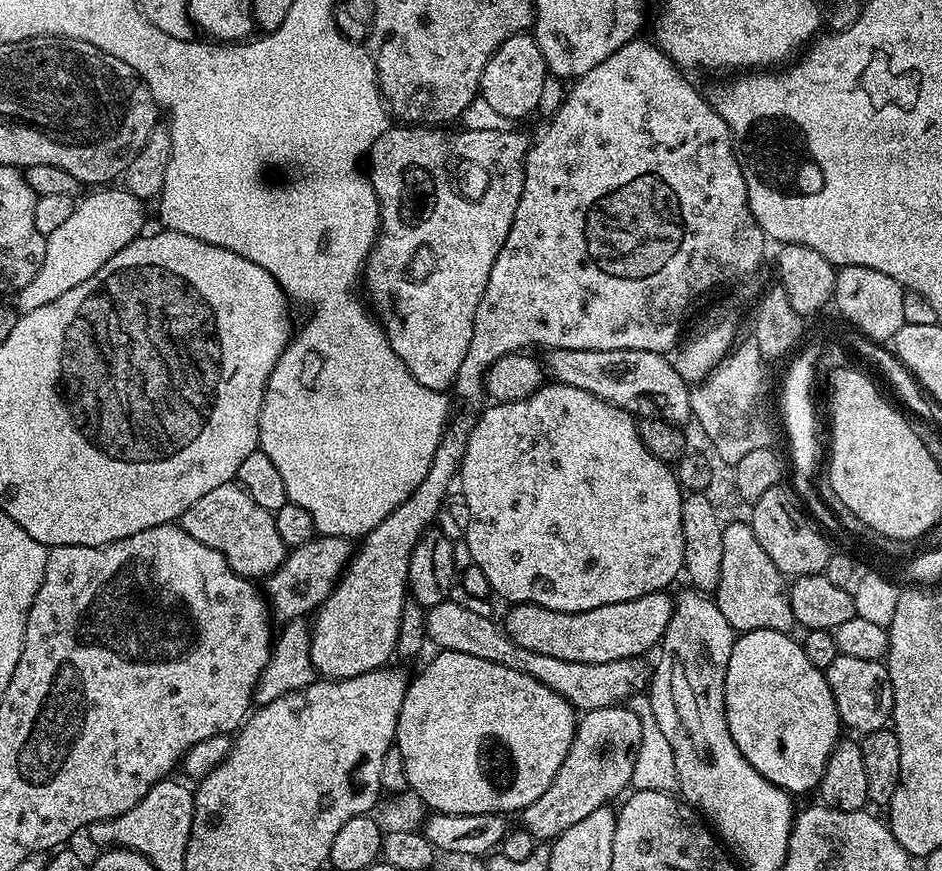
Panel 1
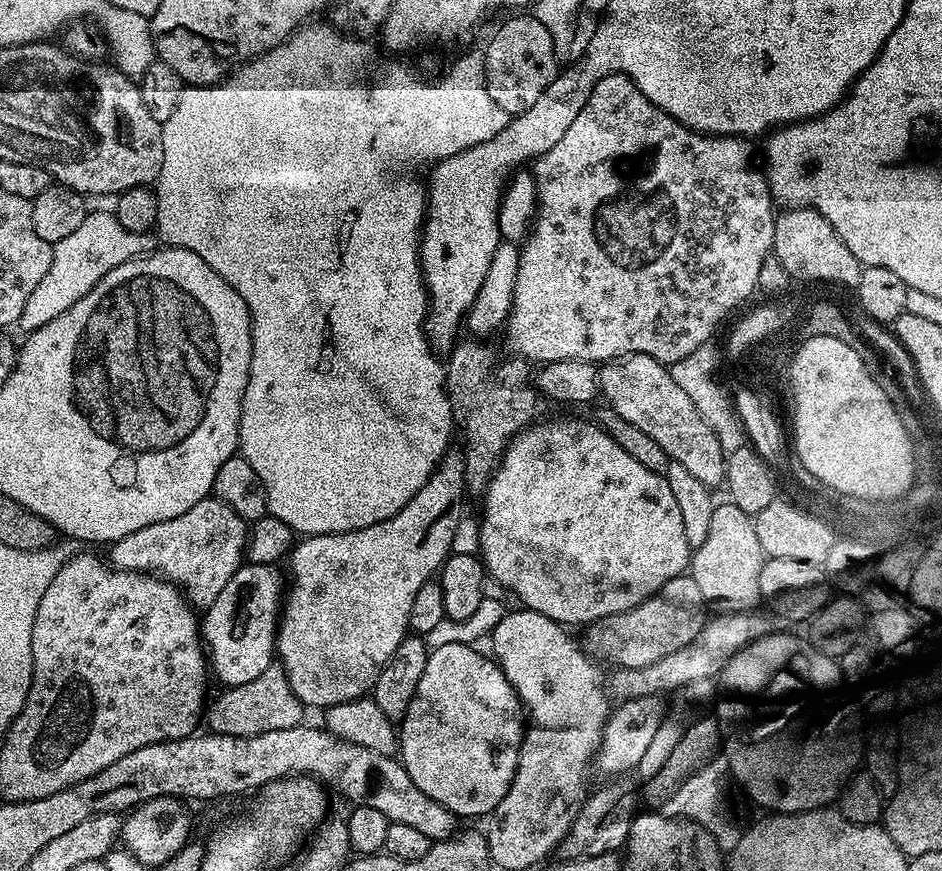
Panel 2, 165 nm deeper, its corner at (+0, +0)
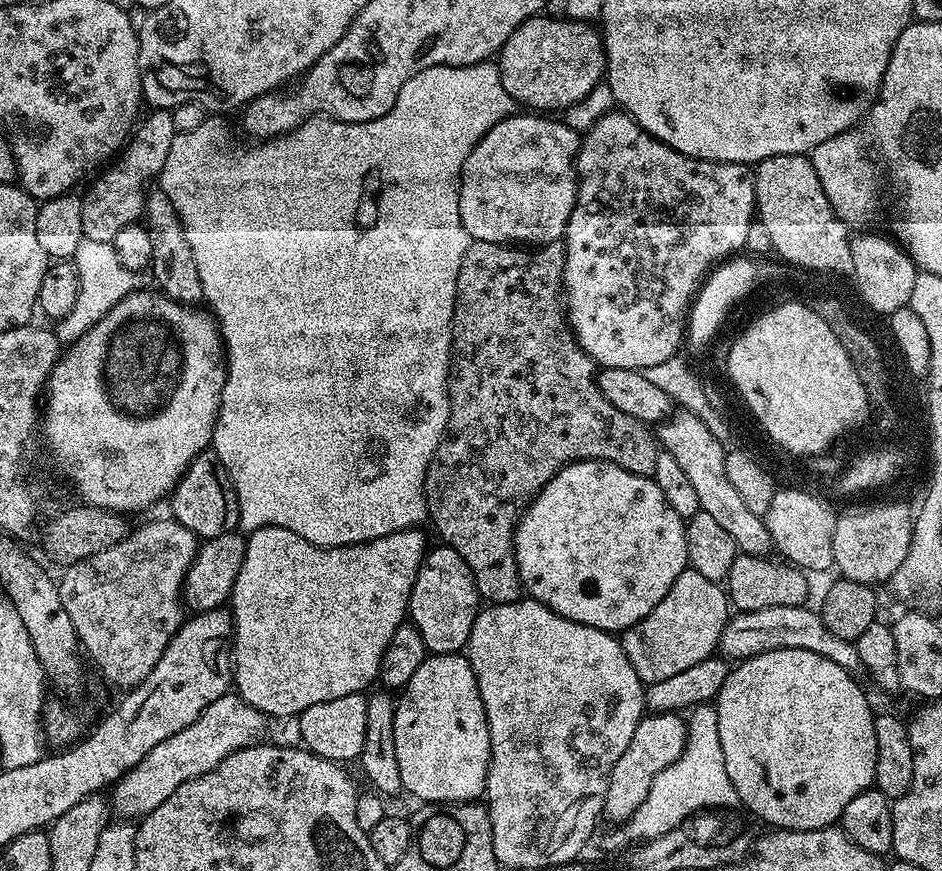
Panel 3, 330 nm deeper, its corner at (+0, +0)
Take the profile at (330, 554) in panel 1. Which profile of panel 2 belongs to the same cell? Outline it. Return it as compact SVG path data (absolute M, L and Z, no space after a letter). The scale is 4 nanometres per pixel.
M241 564L230 582L222 586L222 594L214 598L209 608L203 609L202 619L198 624L202 643L206 649L211 675L215 683L217 680L224 688L237 688L246 682L254 682L254 678L258 678L262 670L273 667L277 659L276 633L282 615L282 601L286 596L286 576L280 570L274 564Z

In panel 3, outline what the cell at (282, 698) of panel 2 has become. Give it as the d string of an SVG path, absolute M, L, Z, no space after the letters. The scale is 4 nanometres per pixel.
M238 694L218 698L218 702L206 706L206 710L202 710L199 718L186 726L186 730L170 734L166 742L158 742L158 746L138 762L138 766L116 781L110 792L111 811L128 822L149 816L162 806L162 802L166 802L166 798L170 798L170 794L174 794L174 790L178 790L178 786L182 786L182 782L190 782L190 778L198 778L214 770L218 762L238 750L261 743L268 724L269 717L247 704Z

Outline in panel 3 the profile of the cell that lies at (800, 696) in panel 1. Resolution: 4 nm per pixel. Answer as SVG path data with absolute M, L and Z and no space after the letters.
M770 650L766 654L751 656L749 660L741 660L729 671L726 682L722 682L722 690L715 698L718 714L718 742L722 742L722 758L726 758L726 774L730 774L730 782L734 782L734 790L738 794L740 804L748 807L754 815L773 829L818 830L831 828L839 821L842 810L862 790L873 787L876 778L876 743L874 742L874 722L876 716L860 689L857 677L848 672L838 662L830 662L822 654L814 654L814 650Z

